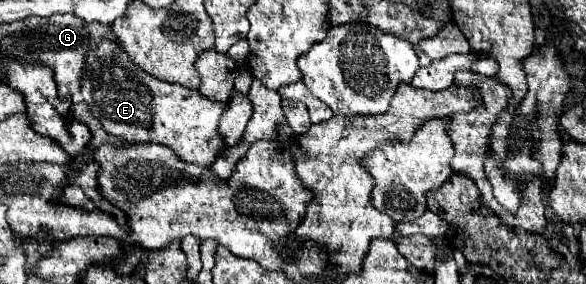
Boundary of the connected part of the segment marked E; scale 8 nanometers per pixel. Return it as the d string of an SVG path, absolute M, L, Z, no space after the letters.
M104 39L92 53L88 53L86 73L82 79L82 97L92 115L110 135L130 143L168 145L186 163L210 167L224 145L220 141L222 135L218 133L218 121L228 109L228 101L212 101L200 91L192 91L148 75L128 59L118 43Z

